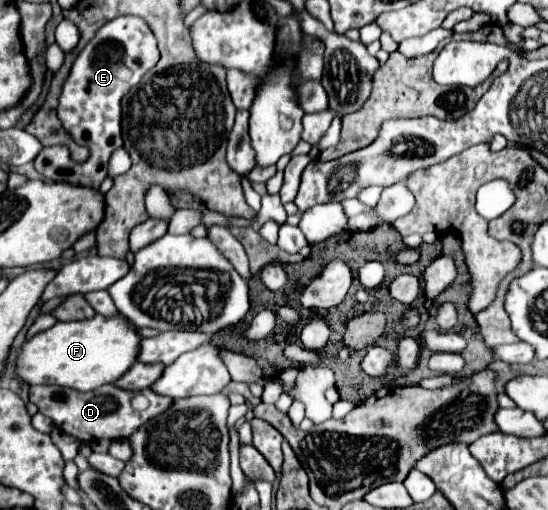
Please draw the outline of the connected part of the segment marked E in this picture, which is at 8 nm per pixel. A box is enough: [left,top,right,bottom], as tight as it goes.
[34,16,158,188]

